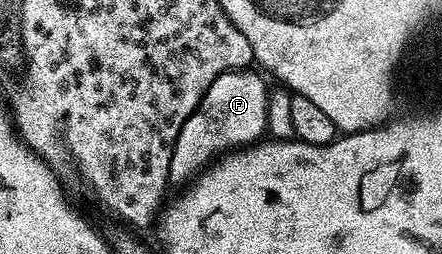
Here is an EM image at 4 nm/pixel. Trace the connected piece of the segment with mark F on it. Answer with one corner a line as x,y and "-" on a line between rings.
242,69
228,71
219,77
215,77
215,81
211,81
211,89
207,89
203,101
199,101
195,113
191,113
191,117
187,117
183,129
179,129
179,137
175,141
171,153
170,184
176,185
176,183
185,182
188,184
190,181
196,180
218,157
224,156
226,153
236,152
238,149
245,149
257,143
266,134
270,88
265,87
266,76
261,75
256,75
253,69

